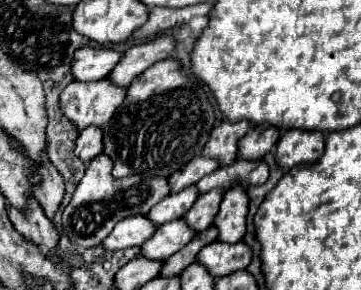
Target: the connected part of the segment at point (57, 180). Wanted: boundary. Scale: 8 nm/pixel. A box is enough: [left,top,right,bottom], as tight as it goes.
[35,152,65,220]

